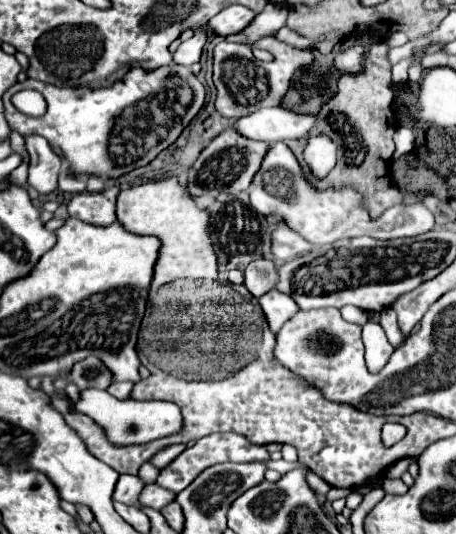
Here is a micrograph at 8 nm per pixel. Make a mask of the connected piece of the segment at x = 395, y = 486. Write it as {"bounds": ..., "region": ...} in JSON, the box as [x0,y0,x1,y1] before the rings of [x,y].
{"bounds":[383,478,409,494],"region":[[[385,478],[383,480],[383,490],[389,492],[389,494],[405,494],[409,488],[399,480],[399,478]]]}

